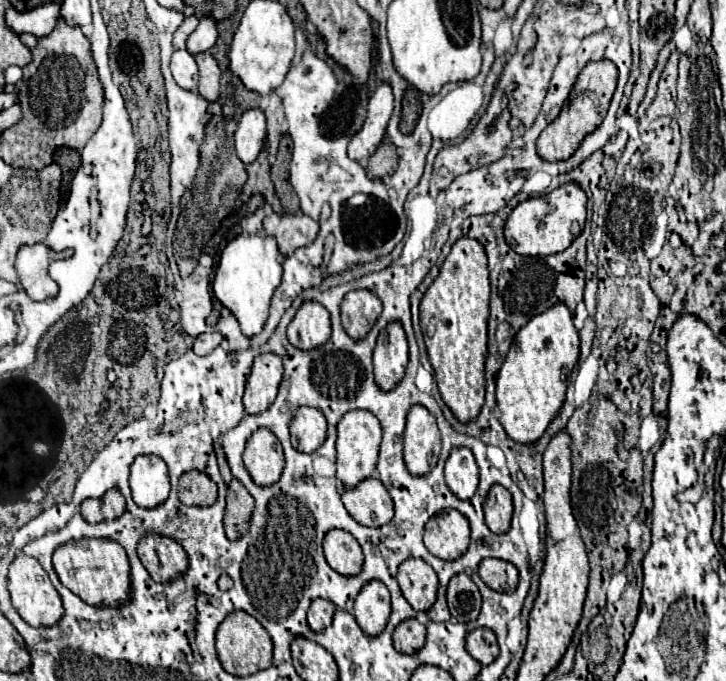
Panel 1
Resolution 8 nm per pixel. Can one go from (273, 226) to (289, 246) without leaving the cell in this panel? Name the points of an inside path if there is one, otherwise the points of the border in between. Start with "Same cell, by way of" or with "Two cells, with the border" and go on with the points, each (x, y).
Same cell, by way of (280, 237)

